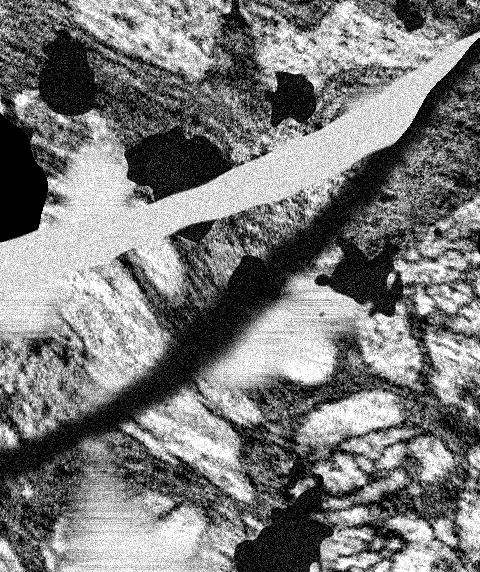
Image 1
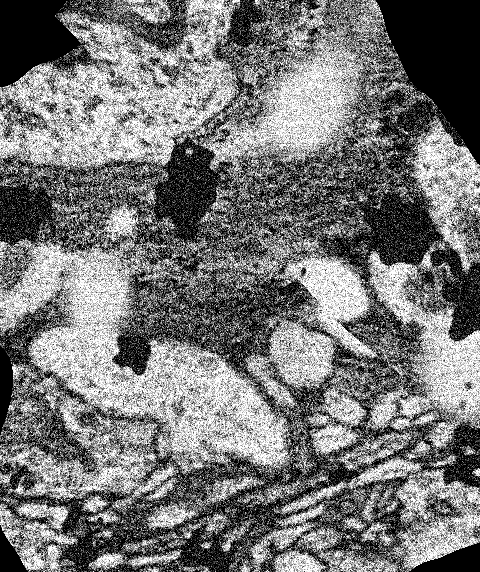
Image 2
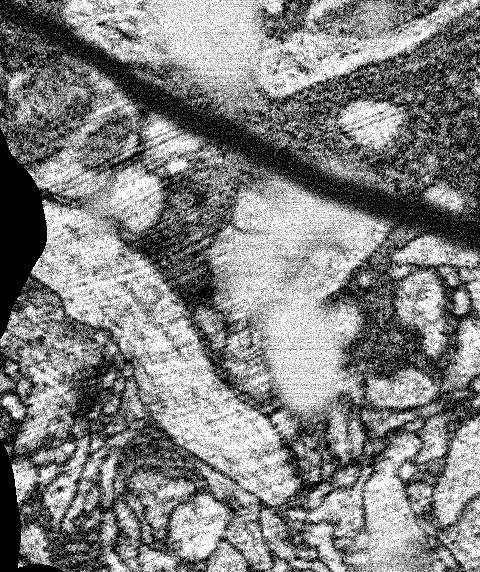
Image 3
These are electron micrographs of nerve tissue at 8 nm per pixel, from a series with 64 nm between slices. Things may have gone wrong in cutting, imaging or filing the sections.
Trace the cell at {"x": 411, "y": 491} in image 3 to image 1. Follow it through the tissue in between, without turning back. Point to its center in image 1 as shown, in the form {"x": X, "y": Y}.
{"x": 446, "y": 533}

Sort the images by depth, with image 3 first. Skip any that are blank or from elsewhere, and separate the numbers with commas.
3, 1, 2

